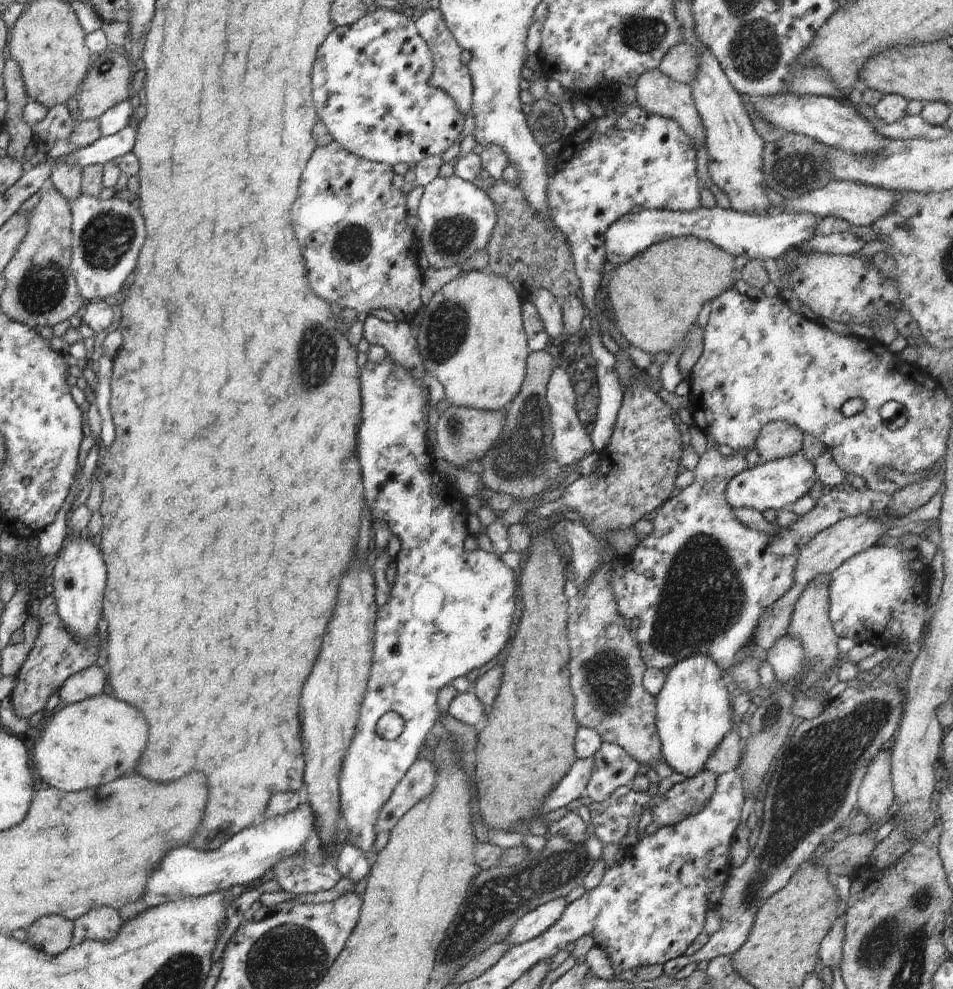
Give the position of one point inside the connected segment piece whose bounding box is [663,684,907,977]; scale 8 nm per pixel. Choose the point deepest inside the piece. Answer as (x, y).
(813, 792)

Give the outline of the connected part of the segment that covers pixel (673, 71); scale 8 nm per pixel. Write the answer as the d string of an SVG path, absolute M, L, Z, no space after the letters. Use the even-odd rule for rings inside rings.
M679 43L668 50L659 65L659 72L678 83L688 84L695 80L699 55L687 43Z

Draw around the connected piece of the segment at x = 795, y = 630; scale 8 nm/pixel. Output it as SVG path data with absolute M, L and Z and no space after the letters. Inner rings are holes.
M816 576L816 579L808 584L805 592L795 605L787 633L787 636L800 642L805 653L806 664L815 672L818 680L823 677L825 671L834 667L837 664L836 659L843 655L837 646L839 637L835 634L835 630L832 629L829 620L829 576Z

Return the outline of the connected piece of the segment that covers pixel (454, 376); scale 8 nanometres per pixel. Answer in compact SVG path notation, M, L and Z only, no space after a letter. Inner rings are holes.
M487 269L480 271L466 272L460 274L455 280L447 282L447 284L438 290L432 300L426 305L421 325L416 331L418 351L421 355L422 363L425 370L430 372L443 387L446 393L446 400L454 407L472 408L482 411L504 411L508 404L519 394L520 388L524 383L527 374L527 357L531 354L527 344L527 335L523 328L523 321L521 318L521 307L523 299L510 287L508 282L505 282L501 277L495 276Z

